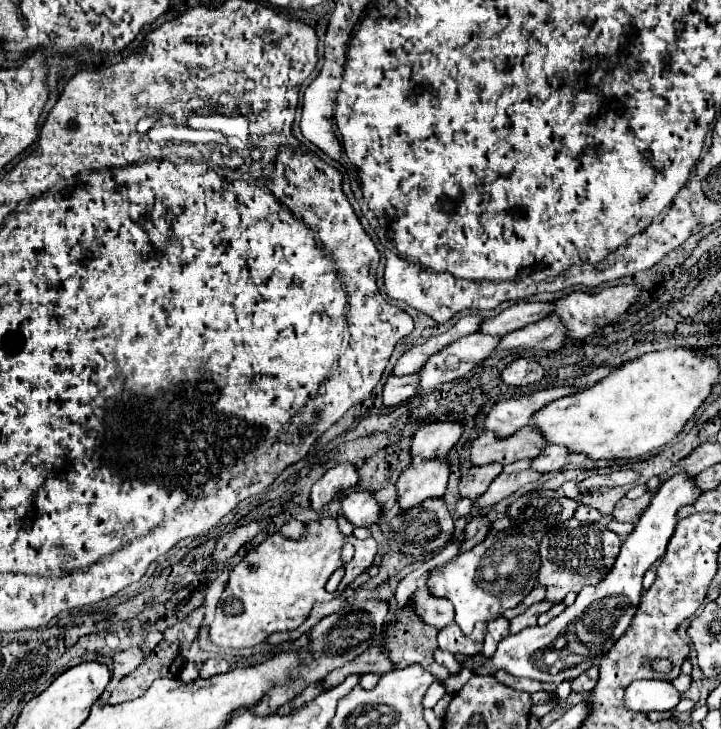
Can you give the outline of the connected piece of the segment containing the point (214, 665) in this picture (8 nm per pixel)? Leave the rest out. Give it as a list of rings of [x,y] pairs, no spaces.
[[[221,657],[221,663],[215,661],[215,659],[207,659],[203,665],[201,665],[201,677],[207,679],[207,677],[213,677],[213,675],[219,675],[219,673],[225,673],[231,669],[231,663],[227,659]]]

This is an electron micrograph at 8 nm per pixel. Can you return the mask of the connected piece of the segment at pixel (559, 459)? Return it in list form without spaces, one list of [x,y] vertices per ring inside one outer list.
[[[549,445],[545,453],[541,453],[535,461],[531,461],[531,467],[543,473],[551,473],[551,471],[559,471],[561,467],[567,465],[567,457],[571,455],[571,451],[565,445]]]

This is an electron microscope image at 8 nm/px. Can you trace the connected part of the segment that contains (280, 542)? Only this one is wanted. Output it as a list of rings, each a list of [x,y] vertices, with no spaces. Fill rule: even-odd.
[[[319,517],[315,521],[309,521],[305,523],[305,533],[299,537],[299,539],[287,539],[279,533],[267,537],[261,545],[257,545],[253,551],[247,553],[247,563],[239,563],[235,569],[233,569],[233,577],[229,579],[221,599],[219,599],[219,605],[217,605],[217,613],[215,613],[215,619],[211,623],[211,641],[219,647],[235,647],[235,649],[245,649],[245,647],[255,647],[259,643],[263,643],[271,633],[277,633],[277,631],[293,631],[297,629],[307,617],[309,617],[309,611],[313,609],[313,603],[315,601],[331,601],[335,597],[341,595],[341,591],[357,577],[361,575],[365,569],[371,567],[373,559],[375,559],[375,553],[377,553],[377,543],[373,537],[369,539],[351,539],[351,537],[345,537],[339,527],[337,527],[337,521],[333,517]],[[345,543],[353,543],[355,547],[355,555],[349,563],[345,563],[341,559],[341,547]],[[249,565],[255,565],[255,571],[249,571]],[[343,567],[345,569],[345,577],[343,577],[343,583],[339,585],[339,589],[335,593],[327,593],[325,591],[325,583],[327,579],[331,577],[331,573],[335,569]]]

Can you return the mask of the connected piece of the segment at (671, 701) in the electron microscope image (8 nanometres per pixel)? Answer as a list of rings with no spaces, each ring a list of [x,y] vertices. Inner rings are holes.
[[[633,681],[625,693],[631,711],[669,711],[681,701],[681,693],[669,681]]]

